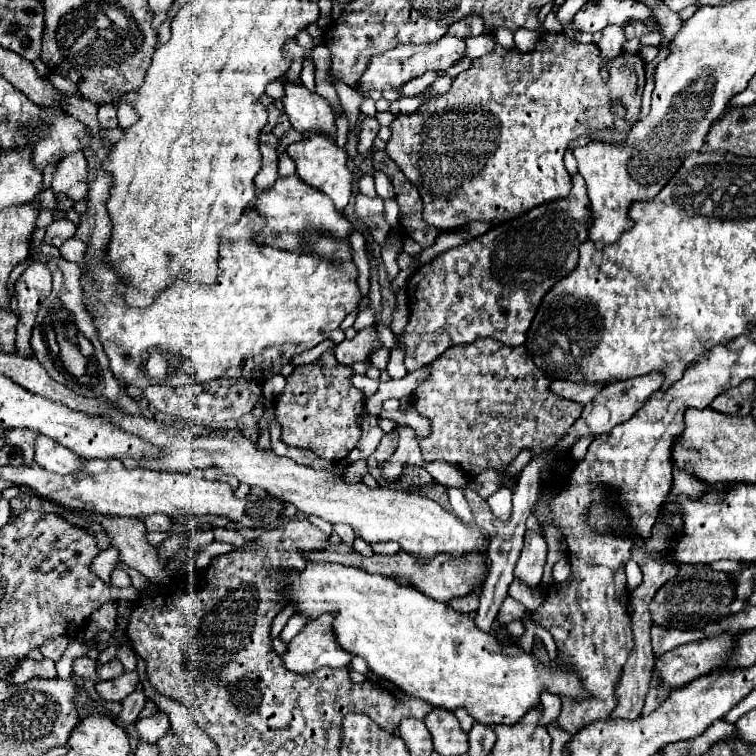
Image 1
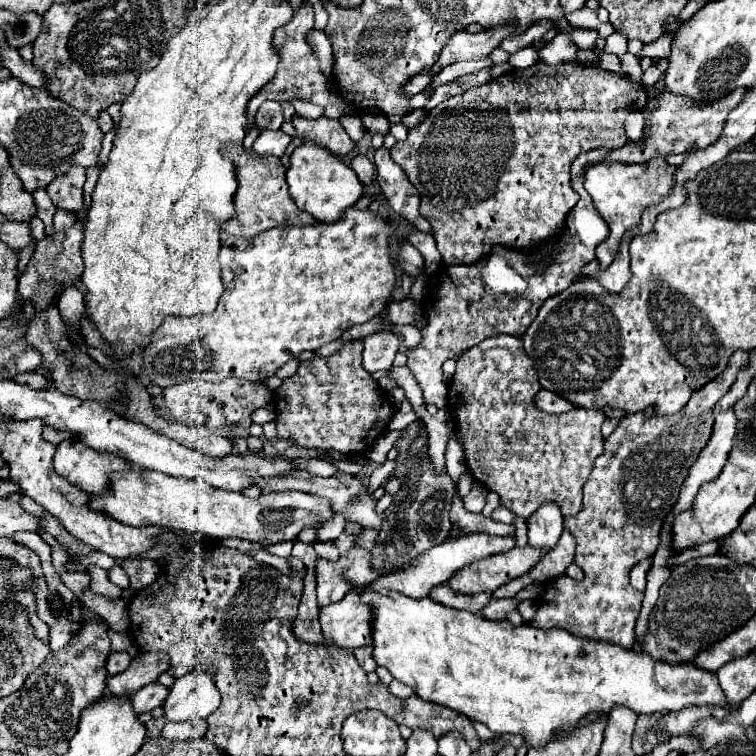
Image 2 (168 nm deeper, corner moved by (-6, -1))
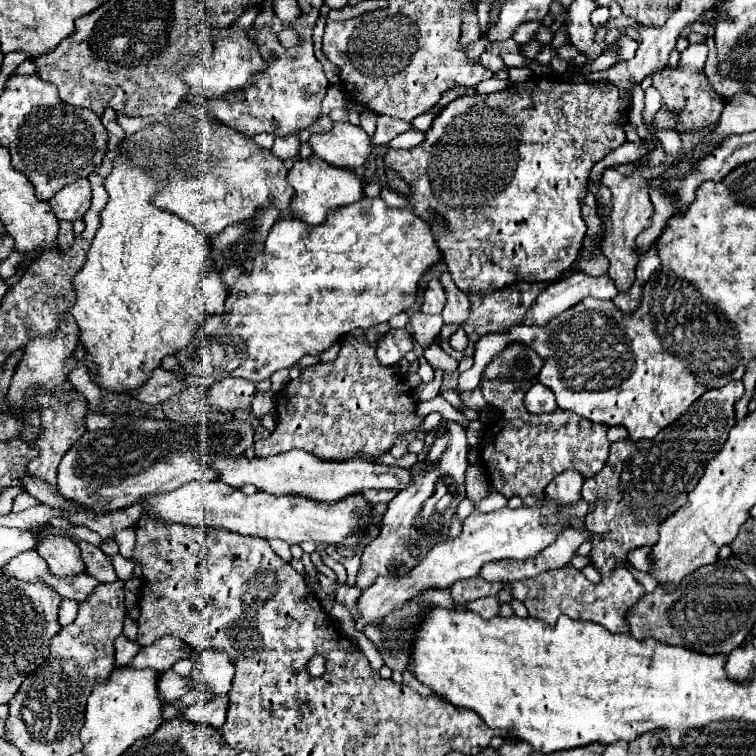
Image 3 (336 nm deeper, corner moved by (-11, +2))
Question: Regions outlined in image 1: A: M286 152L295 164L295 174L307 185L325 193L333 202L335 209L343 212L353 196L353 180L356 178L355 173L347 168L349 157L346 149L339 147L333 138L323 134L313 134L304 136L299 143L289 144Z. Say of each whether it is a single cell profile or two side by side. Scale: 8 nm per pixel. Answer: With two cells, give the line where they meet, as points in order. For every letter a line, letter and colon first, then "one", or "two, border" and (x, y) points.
A: one

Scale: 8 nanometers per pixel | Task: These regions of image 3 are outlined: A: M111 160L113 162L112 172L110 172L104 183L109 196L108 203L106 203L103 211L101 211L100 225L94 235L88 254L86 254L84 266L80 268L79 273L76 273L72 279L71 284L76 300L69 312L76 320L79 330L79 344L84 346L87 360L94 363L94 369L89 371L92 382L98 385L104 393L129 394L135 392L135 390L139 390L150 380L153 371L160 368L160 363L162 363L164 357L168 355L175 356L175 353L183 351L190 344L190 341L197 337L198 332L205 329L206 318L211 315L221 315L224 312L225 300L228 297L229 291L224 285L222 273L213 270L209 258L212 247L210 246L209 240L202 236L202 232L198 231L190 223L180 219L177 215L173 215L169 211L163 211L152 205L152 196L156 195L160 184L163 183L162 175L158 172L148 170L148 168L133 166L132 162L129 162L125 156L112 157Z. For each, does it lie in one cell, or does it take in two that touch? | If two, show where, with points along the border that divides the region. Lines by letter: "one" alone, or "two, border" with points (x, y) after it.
A: one

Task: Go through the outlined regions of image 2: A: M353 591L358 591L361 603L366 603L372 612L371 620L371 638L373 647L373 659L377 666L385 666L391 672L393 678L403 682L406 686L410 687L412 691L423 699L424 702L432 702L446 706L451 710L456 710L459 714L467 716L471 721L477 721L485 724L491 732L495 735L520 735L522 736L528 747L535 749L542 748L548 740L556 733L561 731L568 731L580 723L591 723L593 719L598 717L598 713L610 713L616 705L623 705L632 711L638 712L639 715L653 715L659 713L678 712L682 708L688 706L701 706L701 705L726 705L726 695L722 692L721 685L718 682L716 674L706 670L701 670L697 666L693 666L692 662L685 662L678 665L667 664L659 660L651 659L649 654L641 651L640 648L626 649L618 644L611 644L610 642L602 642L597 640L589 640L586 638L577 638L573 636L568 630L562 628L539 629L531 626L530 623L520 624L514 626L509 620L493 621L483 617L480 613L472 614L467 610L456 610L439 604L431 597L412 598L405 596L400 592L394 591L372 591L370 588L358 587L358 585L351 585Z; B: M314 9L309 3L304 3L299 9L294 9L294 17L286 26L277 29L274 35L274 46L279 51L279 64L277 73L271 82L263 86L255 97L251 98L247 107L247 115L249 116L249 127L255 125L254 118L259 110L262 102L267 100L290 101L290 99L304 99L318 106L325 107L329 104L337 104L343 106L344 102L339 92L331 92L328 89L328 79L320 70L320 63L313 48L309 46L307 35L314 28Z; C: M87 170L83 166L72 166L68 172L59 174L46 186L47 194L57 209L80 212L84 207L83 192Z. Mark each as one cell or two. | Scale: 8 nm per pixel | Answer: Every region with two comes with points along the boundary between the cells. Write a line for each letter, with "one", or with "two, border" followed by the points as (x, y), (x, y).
A: one
B: one
C: one

